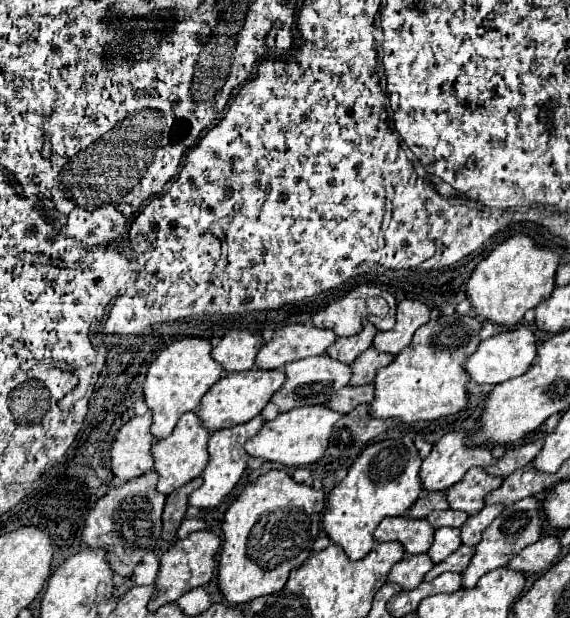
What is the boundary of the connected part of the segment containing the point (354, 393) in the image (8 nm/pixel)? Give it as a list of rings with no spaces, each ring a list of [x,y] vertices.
[[[367,384],[367,386],[345,386],[339,392],[335,392],[335,396],[331,396],[331,400],[327,402],[327,406],[331,406],[333,410],[347,414],[351,412],[355,406],[367,402],[371,404],[375,394],[375,384]]]

